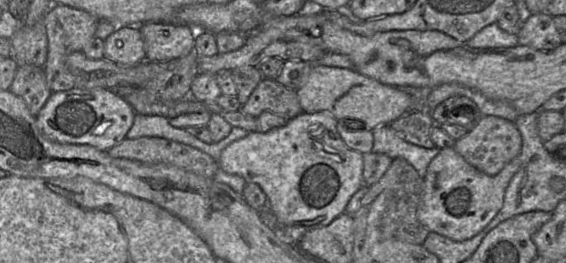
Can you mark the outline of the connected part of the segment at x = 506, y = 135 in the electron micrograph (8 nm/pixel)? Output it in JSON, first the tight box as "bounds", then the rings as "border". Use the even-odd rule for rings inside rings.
{"bounds":[452,116,522,176],"border":[[[482,116],[479,123],[452,146],[466,162],[489,176],[497,175],[509,162],[518,157],[522,148],[522,137],[515,122],[497,116]]]}

